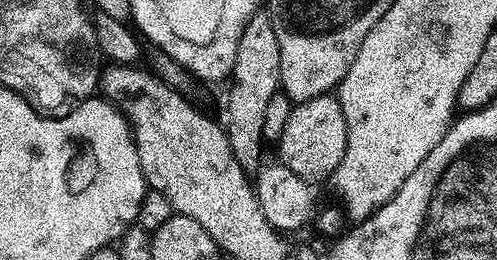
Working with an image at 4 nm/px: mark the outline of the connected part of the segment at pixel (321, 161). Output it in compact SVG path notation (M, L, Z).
M323 94L311 100L300 101L292 106L289 119L279 136L277 142L277 148L279 148L278 160L280 164L283 164L305 182L318 185L321 181L326 182L335 173L336 168L340 165L341 159L344 157L347 139L348 133L344 112L341 111L341 105L336 96Z

